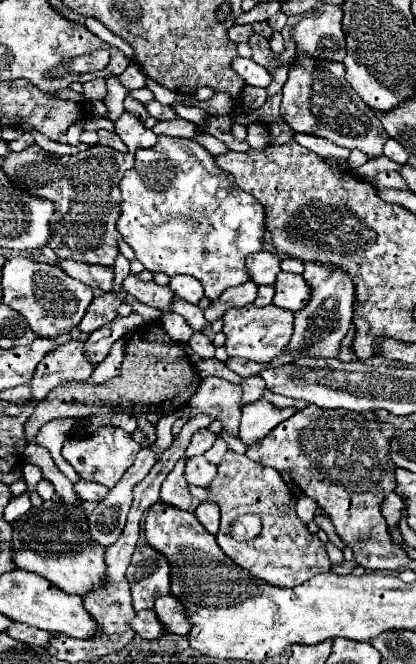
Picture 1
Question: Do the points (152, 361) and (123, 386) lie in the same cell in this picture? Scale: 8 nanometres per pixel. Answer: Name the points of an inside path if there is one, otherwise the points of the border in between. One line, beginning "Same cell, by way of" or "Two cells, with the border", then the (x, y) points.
Same cell, by way of (130, 376)

